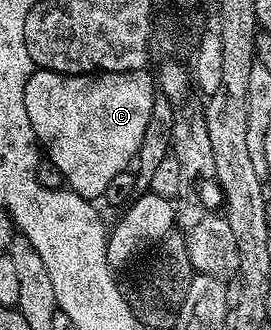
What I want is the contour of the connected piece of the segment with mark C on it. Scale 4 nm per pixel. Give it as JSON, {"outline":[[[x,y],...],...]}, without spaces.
{"outline":[[[47,68],[31,71],[28,86],[22,87],[22,107],[28,112],[28,122],[32,122],[32,130],[45,159],[47,156],[58,167],[69,191],[91,202],[97,201],[97,196],[98,199],[105,197],[108,182],[131,167],[156,101],[156,80],[148,73],[146,68],[131,72],[95,72],[84,76],[69,76]]]}

